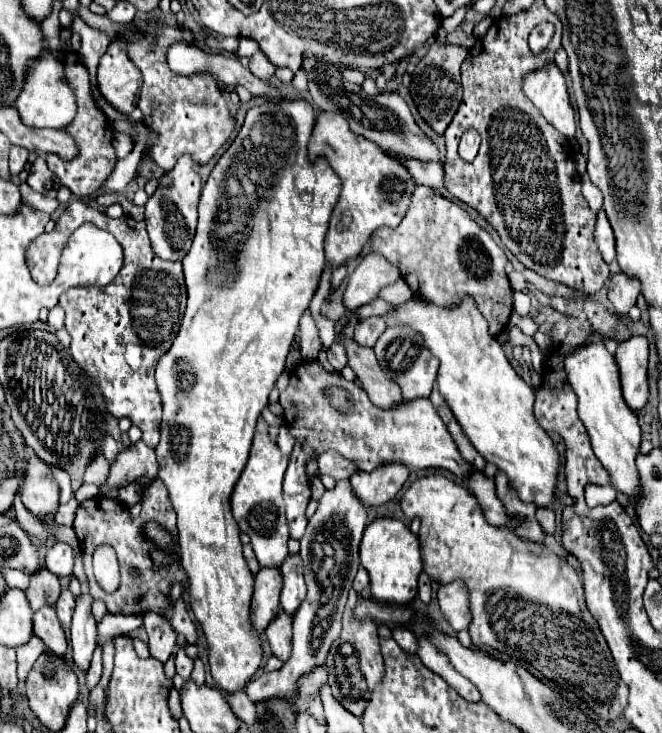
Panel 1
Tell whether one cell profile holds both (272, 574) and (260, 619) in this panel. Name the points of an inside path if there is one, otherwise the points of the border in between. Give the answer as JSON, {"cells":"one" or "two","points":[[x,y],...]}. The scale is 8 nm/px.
{"cells":"one","points":[[263,597]]}

